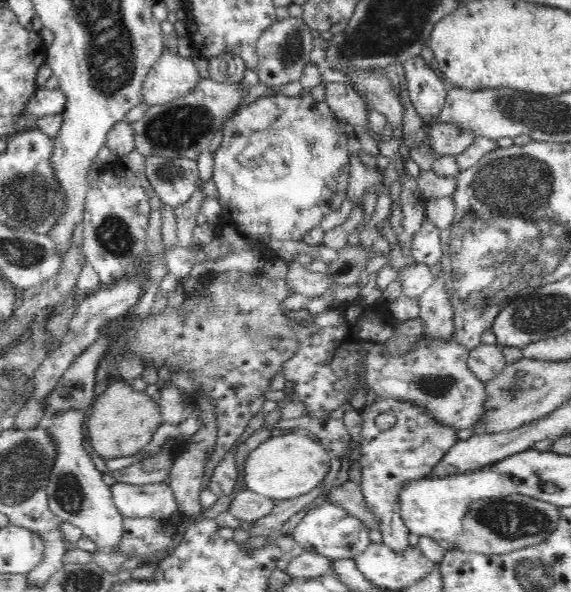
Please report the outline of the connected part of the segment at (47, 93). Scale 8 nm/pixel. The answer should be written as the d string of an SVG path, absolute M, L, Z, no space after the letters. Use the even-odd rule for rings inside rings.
M38 87L26 104L20 117L26 117L29 121L36 122L46 115L62 114L66 108L66 96L60 88Z

